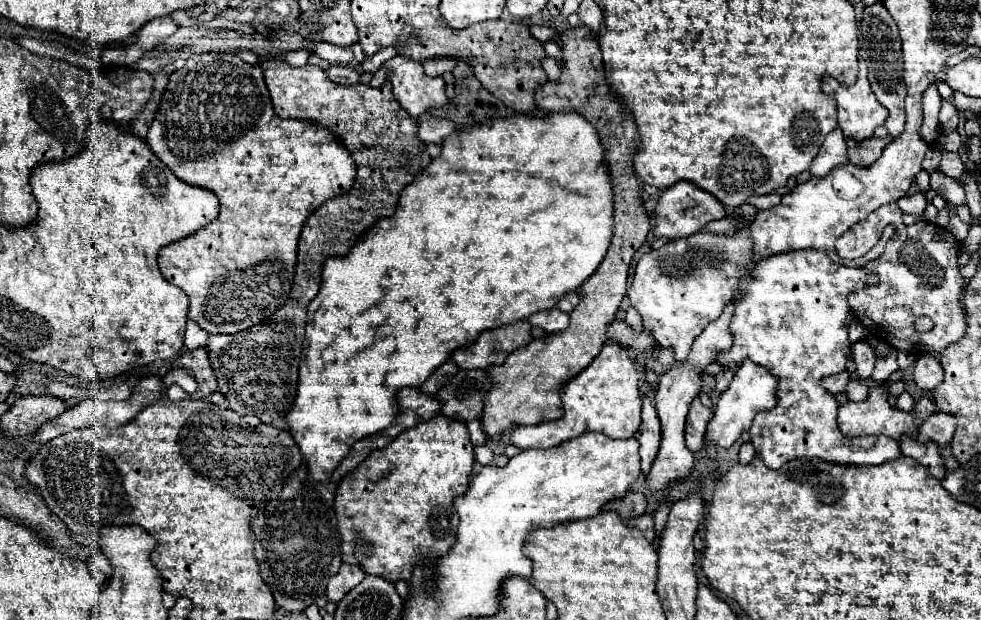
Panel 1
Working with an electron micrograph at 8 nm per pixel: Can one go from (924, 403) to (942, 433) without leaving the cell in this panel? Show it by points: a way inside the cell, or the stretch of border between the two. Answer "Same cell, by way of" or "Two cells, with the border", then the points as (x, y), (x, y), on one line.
Two cells, with the border (919, 423), (924, 422), (928, 417), (930, 417), (930, 415), (935, 415), (936, 413), (940, 412)

